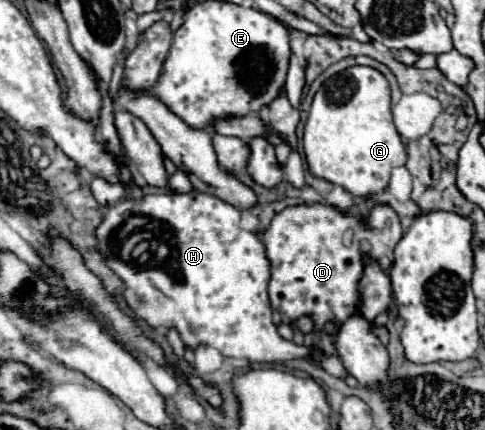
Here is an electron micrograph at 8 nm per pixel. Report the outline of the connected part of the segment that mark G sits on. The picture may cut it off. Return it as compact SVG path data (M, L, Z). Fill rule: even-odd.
M356 65L326 79L314 95L314 103L304 127L304 153L310 173L344 187L348 193L356 197L366 197L384 191L392 169L406 163L406 149L392 121L390 87L386 77L372 67Z

